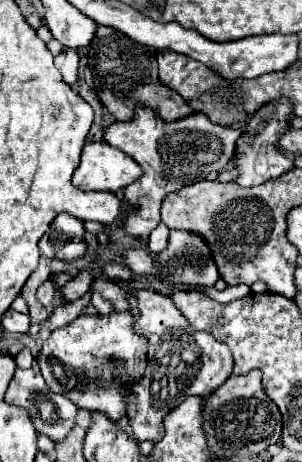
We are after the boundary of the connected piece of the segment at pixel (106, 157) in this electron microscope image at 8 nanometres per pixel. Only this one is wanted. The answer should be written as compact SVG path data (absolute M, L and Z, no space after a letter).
M91 142L83 146L73 184L79 190L117 192L127 184L133 184L141 174L141 166L125 152L115 150L105 142Z

